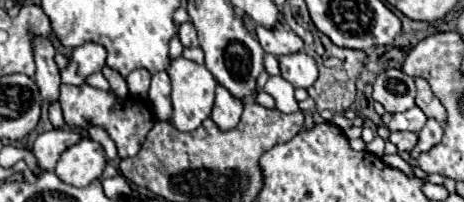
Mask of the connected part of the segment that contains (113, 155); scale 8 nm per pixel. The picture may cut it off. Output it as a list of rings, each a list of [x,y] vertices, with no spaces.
[[[89,125],[87,127],[89,131],[89,137],[93,139],[93,141],[99,141],[103,147],[105,147],[105,151],[107,151],[107,157],[109,159],[117,159],[117,149],[115,149],[115,143],[113,143],[113,139],[105,133],[105,129],[103,127],[95,127],[95,125]]]

